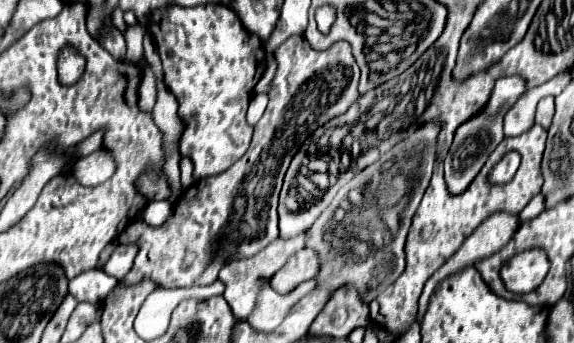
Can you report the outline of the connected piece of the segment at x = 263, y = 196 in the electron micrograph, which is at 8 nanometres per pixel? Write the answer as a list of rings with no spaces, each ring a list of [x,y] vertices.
[[[303,35],[289,37],[277,51],[275,59],[279,63],[277,75],[271,83],[269,105],[255,125],[253,141],[247,153],[225,173],[217,177],[207,177],[193,183],[181,199],[173,205],[171,217],[163,227],[149,227],[147,223],[129,223],[125,231],[119,235],[119,243],[137,243],[139,253],[135,257],[135,265],[129,275],[123,279],[125,283],[139,283],[149,277],[159,287],[193,287],[193,285],[211,285],[217,281],[217,273],[229,259],[241,259],[255,255],[263,247],[267,247],[273,239],[279,237],[277,229],[277,197],[281,191],[281,183],[285,171],[301,147],[301,143],[323,123],[345,113],[351,103],[357,101],[359,91],[359,67],[351,55],[351,49],[345,51],[315,51],[307,43]]]

